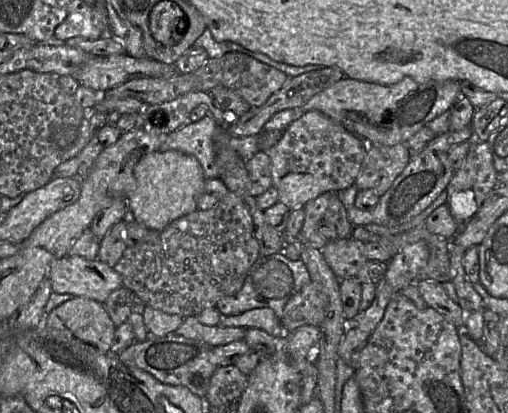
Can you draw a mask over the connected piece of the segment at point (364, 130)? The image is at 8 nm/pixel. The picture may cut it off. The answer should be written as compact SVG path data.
M343 77L314 95L303 106L293 109L294 112L320 111L369 145L393 146L398 143L406 144L422 127L427 126L430 121L450 110L460 97L460 83L454 80L417 83L412 78L405 77L394 85L380 85Z

